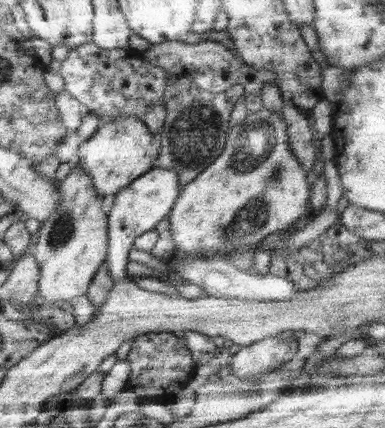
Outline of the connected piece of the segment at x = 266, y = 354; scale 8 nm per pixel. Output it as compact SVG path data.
M279 335L264 338L242 347L231 358L231 373L240 379L270 372L290 362L298 352L294 339L283 339Z

